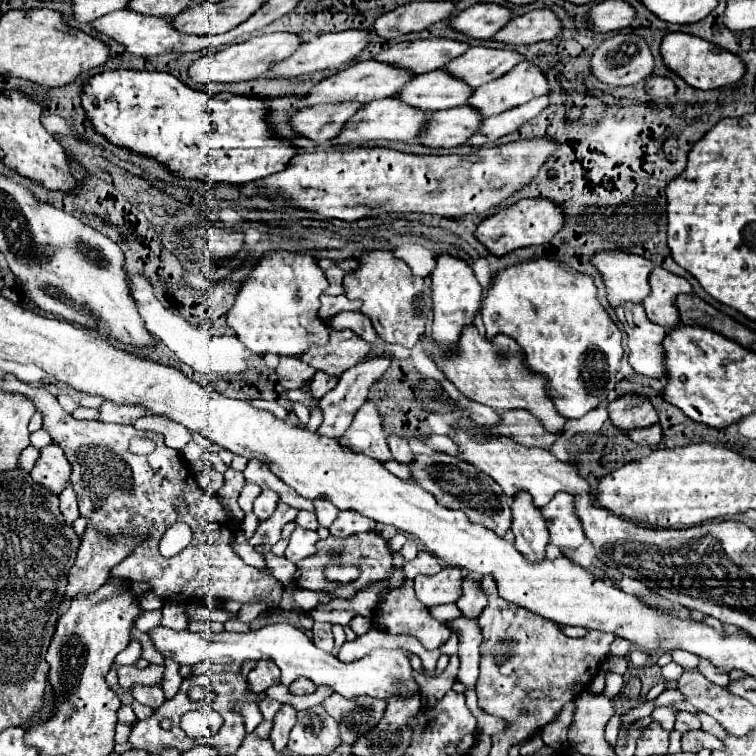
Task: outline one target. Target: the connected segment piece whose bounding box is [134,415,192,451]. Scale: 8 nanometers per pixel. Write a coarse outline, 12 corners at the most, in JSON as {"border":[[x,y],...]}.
{"border":[[142,417],[138,431],[154,431],[166,445],[182,451],[192,439],[184,425],[164,417]]}

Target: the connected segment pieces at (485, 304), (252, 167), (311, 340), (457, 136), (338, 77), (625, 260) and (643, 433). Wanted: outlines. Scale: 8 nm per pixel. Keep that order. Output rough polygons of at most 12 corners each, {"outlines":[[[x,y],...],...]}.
{"outlines":[[[548,259],[492,277],[504,333],[566,419],[616,385],[620,331],[594,277]],[[170,73],[94,75],[82,107],[114,145],[184,179],[250,183],[298,147],[266,97]],[[266,251],[226,323],[256,355],[324,345],[328,279],[310,253]],[[472,105],[438,111],[420,143],[462,145],[482,127]],[[360,61],[322,79],[306,105],[394,97],[414,73]],[[600,251],[602,273],[612,307],[642,303],[650,295],[650,259]],[[660,425],[630,429],[628,437],[644,447],[654,447],[662,439]]]}

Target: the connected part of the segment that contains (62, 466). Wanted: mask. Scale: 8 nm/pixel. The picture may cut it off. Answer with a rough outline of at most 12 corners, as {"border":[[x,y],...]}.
{"border":[[62,447],[40,449],[30,475],[60,495],[72,467]]}

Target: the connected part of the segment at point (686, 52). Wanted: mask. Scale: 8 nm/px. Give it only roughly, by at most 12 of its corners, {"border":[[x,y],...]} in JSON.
{"border":[[682,31],[662,41],[664,63],[696,89],[742,79],[734,53]]}

